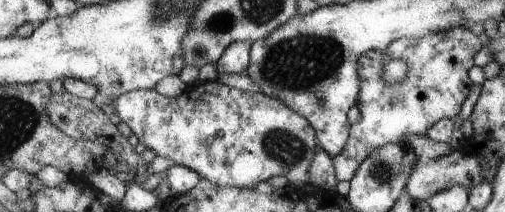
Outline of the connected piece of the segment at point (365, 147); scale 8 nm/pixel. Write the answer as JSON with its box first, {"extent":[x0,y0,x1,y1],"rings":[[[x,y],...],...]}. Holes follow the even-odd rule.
{"extent":[332,27,483,181],"rings":[[[453,27],[449,31],[425,35],[425,37],[419,37],[419,39],[407,37],[396,39],[385,50],[365,51],[357,61],[356,72],[359,75],[359,100],[356,105],[361,113],[361,119],[352,125],[351,135],[344,151],[332,157],[338,181],[351,181],[356,172],[359,171],[360,163],[363,163],[367,159],[367,155],[373,153],[375,149],[379,149],[387,143],[397,143],[410,147],[409,144],[403,142],[403,137],[425,135],[432,128],[432,125],[443,118],[455,120],[455,115],[459,115],[459,111],[461,111],[461,103],[471,93],[473,85],[467,77],[467,71],[475,65],[473,59],[475,59],[475,53],[481,47],[483,47],[483,43],[479,41],[479,37],[475,35],[474,31],[469,30],[469,27]],[[387,57],[402,59],[409,65],[407,79],[403,79],[401,83],[393,83],[393,85],[383,83],[381,75],[383,75],[383,65],[385,65]]]}

